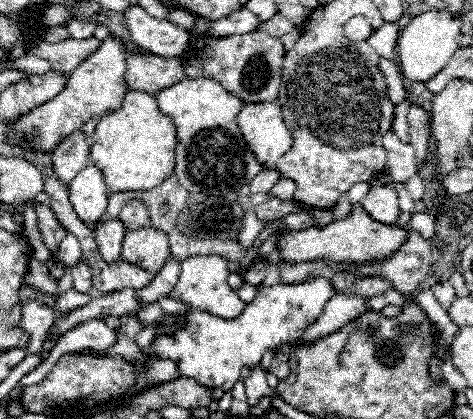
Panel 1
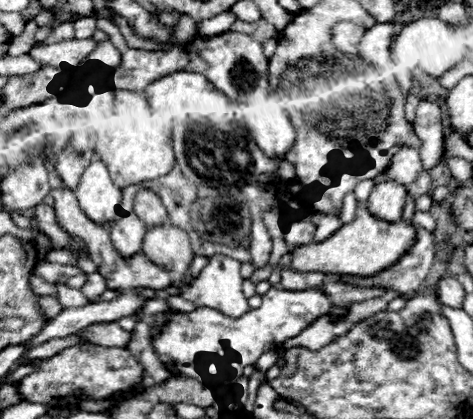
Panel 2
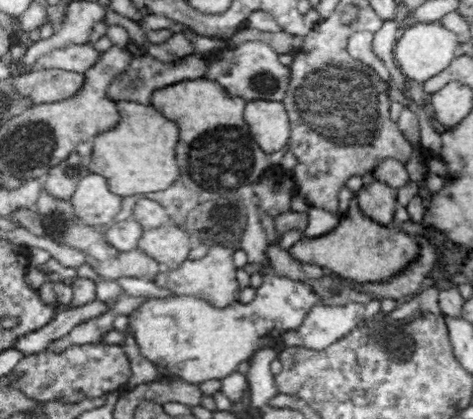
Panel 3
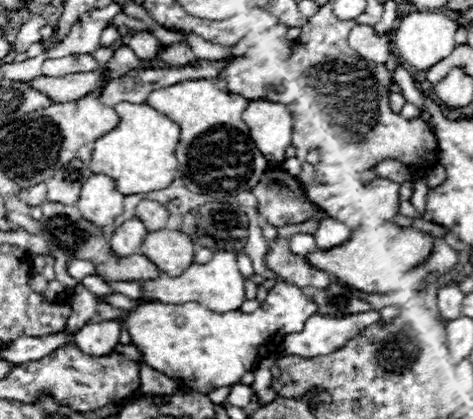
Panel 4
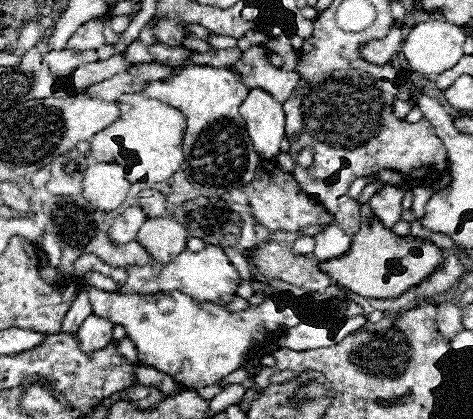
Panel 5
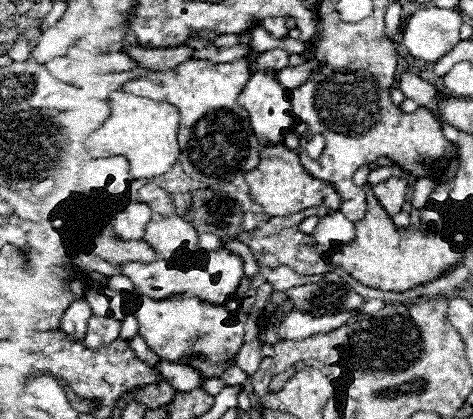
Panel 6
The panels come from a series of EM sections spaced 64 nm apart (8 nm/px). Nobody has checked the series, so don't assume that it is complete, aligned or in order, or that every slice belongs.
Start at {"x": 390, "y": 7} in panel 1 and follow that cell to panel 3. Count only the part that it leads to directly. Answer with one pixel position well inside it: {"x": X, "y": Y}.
{"x": 384, "y": 3}

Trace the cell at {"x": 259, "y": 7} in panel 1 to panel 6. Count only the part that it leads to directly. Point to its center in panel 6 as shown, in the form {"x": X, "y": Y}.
{"x": 278, "y": 29}

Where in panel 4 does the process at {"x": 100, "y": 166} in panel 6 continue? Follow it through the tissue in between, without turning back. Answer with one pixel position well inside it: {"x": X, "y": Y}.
{"x": 100, "y": 203}

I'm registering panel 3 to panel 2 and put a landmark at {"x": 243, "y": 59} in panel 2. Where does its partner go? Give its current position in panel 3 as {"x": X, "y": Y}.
{"x": 259, "y": 67}

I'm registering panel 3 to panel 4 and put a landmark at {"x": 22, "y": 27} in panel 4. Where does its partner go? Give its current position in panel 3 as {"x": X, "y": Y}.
{"x": 18, "y": 21}

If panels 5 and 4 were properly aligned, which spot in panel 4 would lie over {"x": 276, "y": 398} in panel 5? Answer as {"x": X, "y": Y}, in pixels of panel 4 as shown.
{"x": 279, "y": 407}

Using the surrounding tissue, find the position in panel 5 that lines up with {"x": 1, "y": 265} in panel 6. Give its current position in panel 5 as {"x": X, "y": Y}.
{"x": 13, "y": 258}

